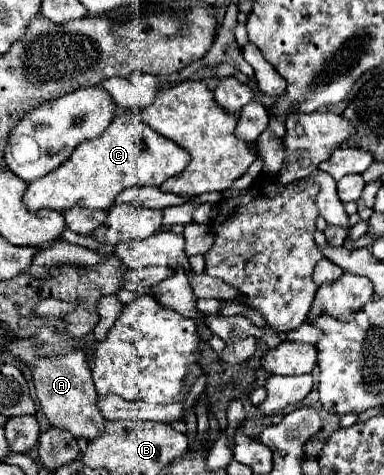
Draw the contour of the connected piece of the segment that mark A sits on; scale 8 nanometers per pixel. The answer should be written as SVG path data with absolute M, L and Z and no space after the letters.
M79 345L73 353L65 353L61 357L37 359L33 367L33 385L43 413L53 427L67 429L73 437L85 437L87 441L95 439L103 431L105 419L95 405L97 391L87 365L87 345Z

